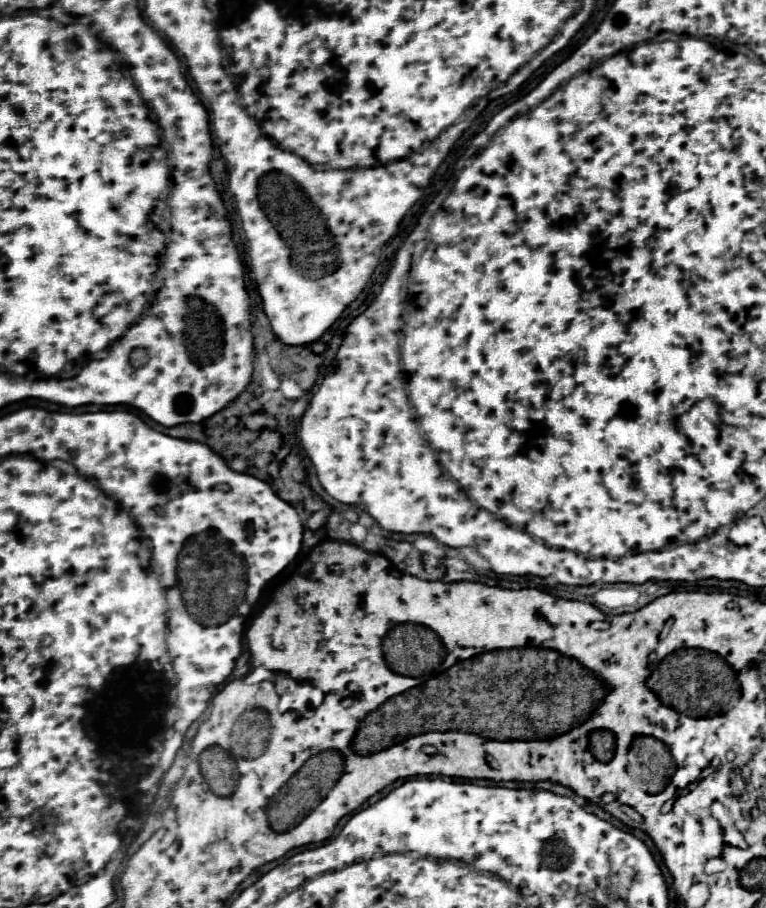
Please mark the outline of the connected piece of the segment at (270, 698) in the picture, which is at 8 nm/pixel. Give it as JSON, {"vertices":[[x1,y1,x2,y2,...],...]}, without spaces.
{"vertices":[[233,679,229,681,211,701,211,711,209,717,199,725,199,731,193,739,193,755,199,755,203,749,219,745,223,749,227,749,229,743,229,733,233,723,237,721,237,717,253,707,263,707,267,709,267,705,279,705,279,693,275,691,275,685,271,681,261,681,257,685,247,685,243,679]]}

